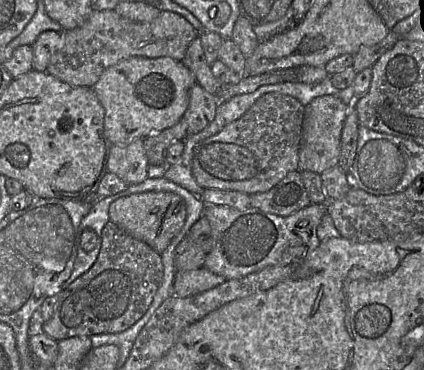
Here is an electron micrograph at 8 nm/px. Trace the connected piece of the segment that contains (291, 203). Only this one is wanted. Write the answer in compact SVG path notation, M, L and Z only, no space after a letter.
M298 170L289 172L270 190L249 196L251 208L278 216L288 216L311 204Z

